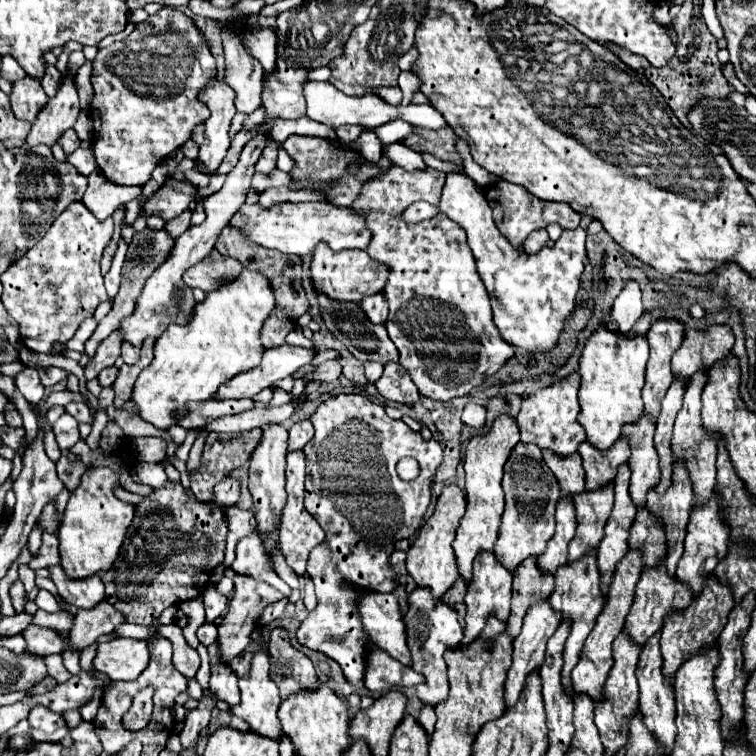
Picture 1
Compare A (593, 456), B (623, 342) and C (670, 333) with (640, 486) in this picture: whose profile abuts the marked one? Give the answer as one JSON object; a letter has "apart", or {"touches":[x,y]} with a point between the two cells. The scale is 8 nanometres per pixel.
{"A":{"touches":[629,447]},"B":{"touches":[628,424]},"C":{"touches":[649,418]}}

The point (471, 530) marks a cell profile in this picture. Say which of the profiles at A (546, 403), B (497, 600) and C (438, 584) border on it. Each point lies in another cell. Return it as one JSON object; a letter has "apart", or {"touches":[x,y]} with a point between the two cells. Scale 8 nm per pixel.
{"A":{"touches":[518,429]},"B":{"touches":[473,563]},"C":{"touches":[455,534]}}

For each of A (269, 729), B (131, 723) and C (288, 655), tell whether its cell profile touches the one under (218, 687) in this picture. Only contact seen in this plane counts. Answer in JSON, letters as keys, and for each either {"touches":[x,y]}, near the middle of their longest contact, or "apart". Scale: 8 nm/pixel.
{"A":{"touches":[239,694]},"B":"apart","C":"apart"}

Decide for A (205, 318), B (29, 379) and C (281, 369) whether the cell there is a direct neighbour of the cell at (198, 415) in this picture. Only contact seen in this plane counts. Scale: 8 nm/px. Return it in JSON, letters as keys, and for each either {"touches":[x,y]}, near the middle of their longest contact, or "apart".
{"A":{"touches":[191,401]},"B":"apart","C":{"touches":[233,398]}}

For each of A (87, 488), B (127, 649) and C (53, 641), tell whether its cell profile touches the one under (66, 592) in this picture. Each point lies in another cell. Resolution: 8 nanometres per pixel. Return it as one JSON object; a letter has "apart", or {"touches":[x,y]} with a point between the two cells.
{"A":{"touches":[72,578]},"B":"apart","C":"apart"}

